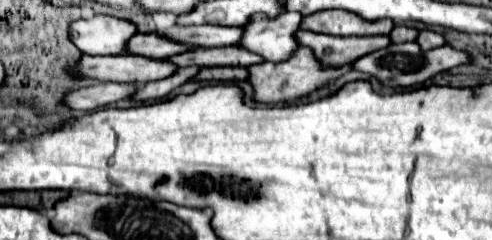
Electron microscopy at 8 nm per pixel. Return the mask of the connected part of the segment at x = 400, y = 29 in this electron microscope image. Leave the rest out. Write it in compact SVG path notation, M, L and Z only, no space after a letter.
M396 25L390 33L392 43L406 43L406 41L416 41L418 31L412 27L404 27L404 25Z

